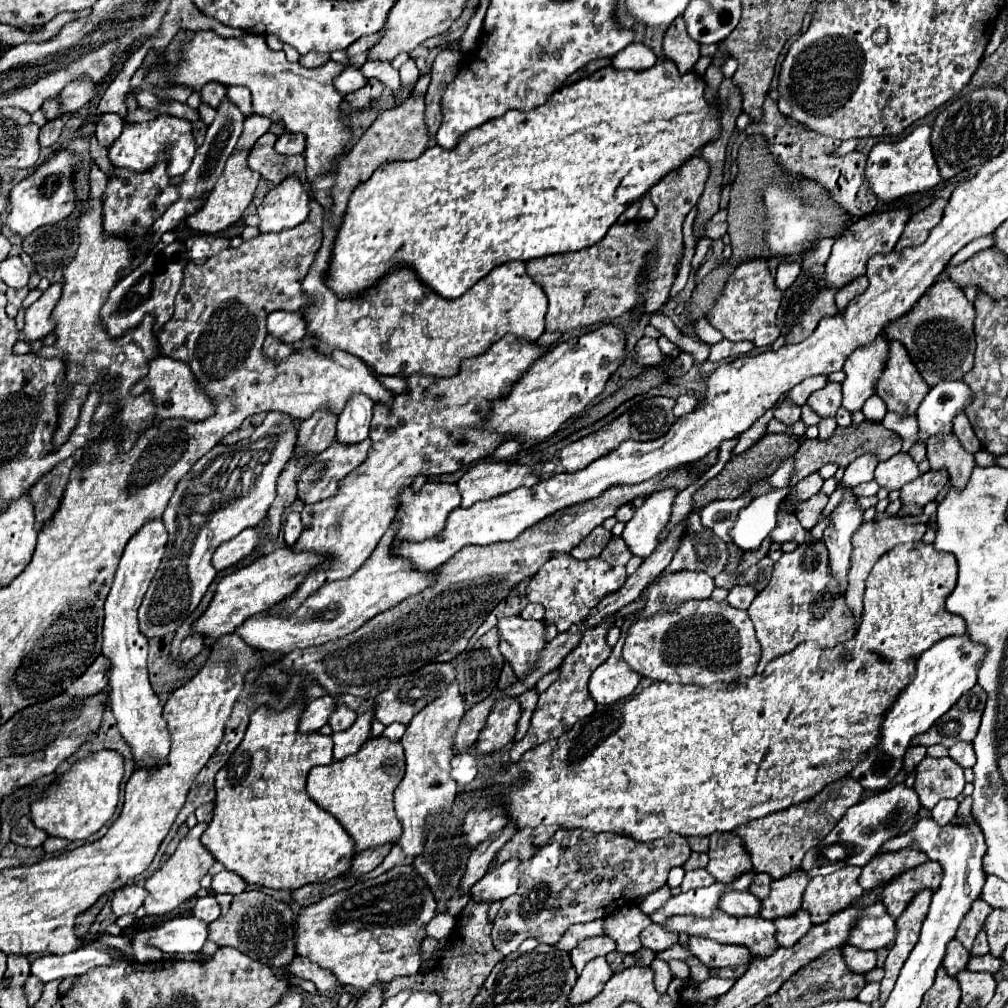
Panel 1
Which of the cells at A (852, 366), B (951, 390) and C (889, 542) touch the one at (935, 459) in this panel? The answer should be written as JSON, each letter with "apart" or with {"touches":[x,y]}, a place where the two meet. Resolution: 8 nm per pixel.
{"A":"apart","B":{"touches":[936,435]},"C":"apart"}

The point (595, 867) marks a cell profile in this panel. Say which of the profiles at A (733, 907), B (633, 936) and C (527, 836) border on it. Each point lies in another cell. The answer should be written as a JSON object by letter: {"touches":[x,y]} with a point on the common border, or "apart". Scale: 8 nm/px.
{"A":"apart","B":{"touches":[620,907]},"C":{"touches":[540,847]}}

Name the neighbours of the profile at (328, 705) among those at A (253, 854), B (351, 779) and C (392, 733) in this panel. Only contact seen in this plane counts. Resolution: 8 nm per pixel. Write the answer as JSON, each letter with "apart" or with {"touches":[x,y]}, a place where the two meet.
{"A":{"touches":[298,723]},"B":"apart","C":"apart"}

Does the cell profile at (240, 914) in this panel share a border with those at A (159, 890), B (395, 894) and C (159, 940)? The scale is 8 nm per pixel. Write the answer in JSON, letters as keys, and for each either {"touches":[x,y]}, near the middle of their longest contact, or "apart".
{"A":"apart","B":{"touches":[294,935]},"C":{"touches":[207,932]}}

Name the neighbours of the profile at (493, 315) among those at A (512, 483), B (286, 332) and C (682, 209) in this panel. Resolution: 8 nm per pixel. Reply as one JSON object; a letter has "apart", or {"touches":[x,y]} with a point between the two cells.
{"A":"apart","B":{"touches":[304,322]},"C":{"touches":[543,291]}}

